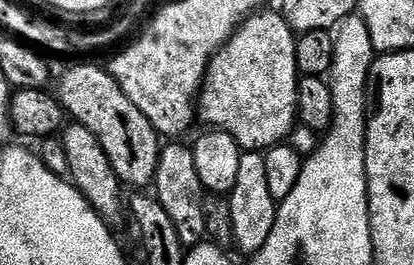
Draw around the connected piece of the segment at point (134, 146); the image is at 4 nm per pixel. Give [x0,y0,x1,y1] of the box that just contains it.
[57,64,163,190]

